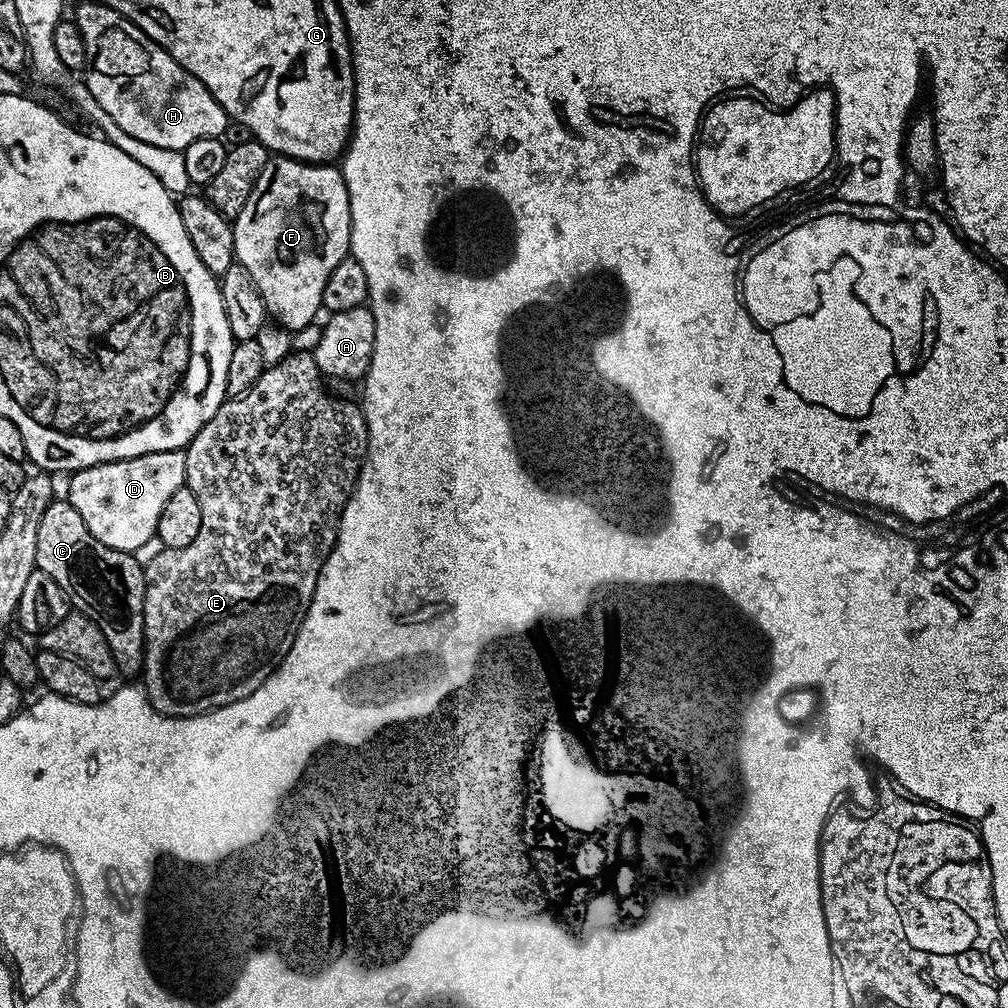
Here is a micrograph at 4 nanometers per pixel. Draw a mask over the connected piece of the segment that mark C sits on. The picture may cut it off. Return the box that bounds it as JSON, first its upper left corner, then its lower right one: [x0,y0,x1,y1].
[36,498,145,676]

